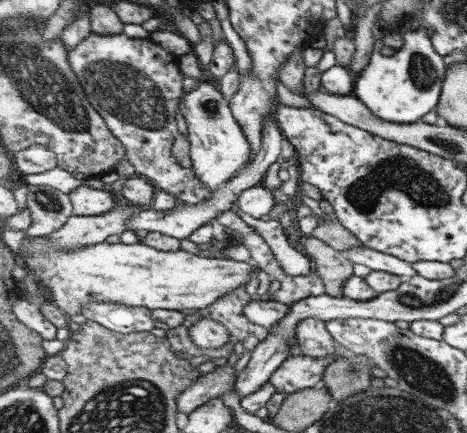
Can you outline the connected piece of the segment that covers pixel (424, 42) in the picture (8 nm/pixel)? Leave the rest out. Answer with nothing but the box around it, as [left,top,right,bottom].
[354,17,447,124]

